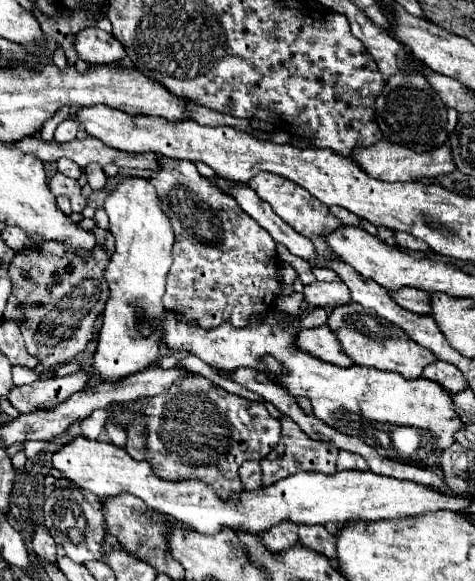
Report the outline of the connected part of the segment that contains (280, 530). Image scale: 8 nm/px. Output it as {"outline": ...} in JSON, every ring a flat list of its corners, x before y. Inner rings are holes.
{"outline":[[280,523,262,533,260,539,270,553,282,553,298,543,298,529,294,527,294,523]]}

